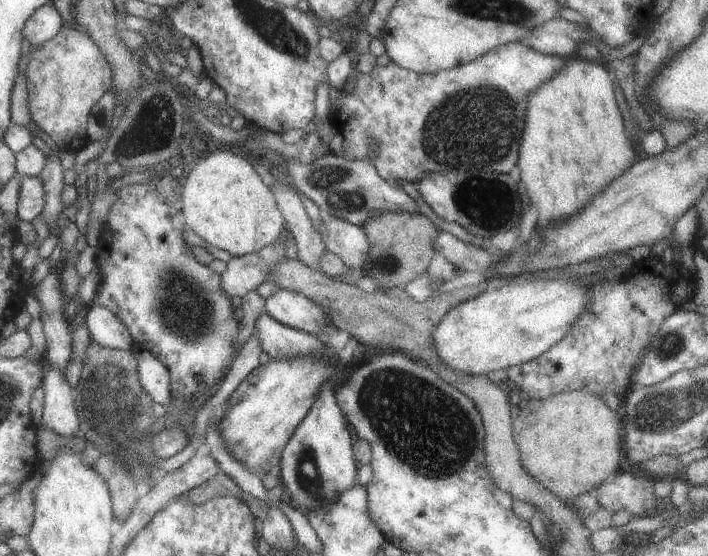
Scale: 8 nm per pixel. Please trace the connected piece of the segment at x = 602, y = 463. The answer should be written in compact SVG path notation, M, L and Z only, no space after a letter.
M585 388L563 390L547 398L529 399L512 419L512 437L519 453L521 468L534 478L549 494L561 502L571 505L573 498L581 494L592 494L603 481L617 474L619 454L623 447L621 438L621 419L613 410L605 406L605 401L597 394L591 394Z

